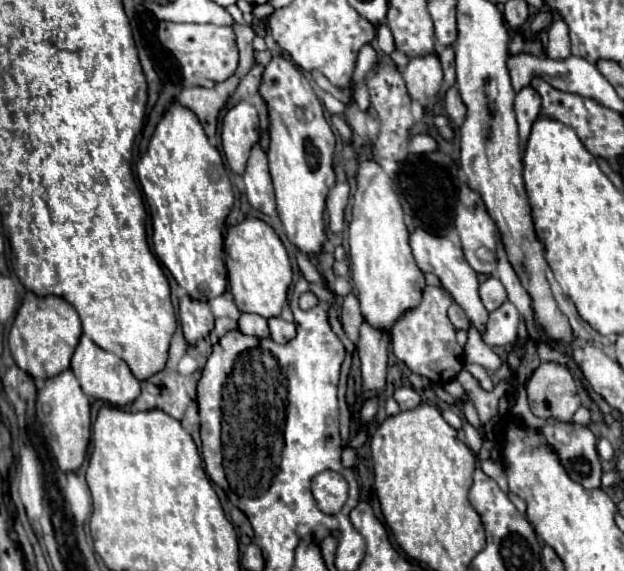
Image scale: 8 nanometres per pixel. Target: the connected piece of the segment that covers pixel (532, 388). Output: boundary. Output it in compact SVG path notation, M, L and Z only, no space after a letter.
M542 363L528 379L526 389L532 413L548 421L570 421L580 407L576 381L562 365Z

